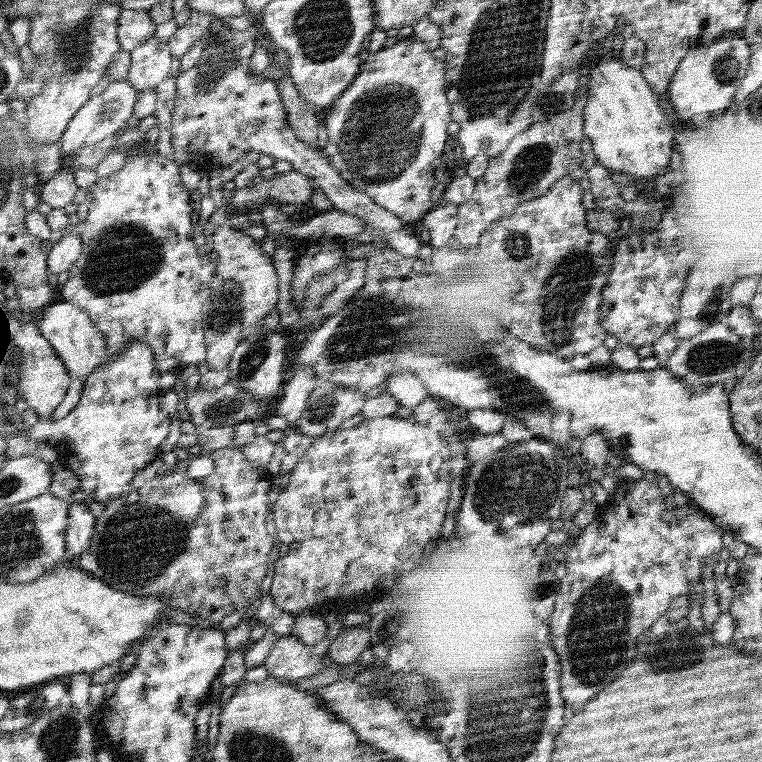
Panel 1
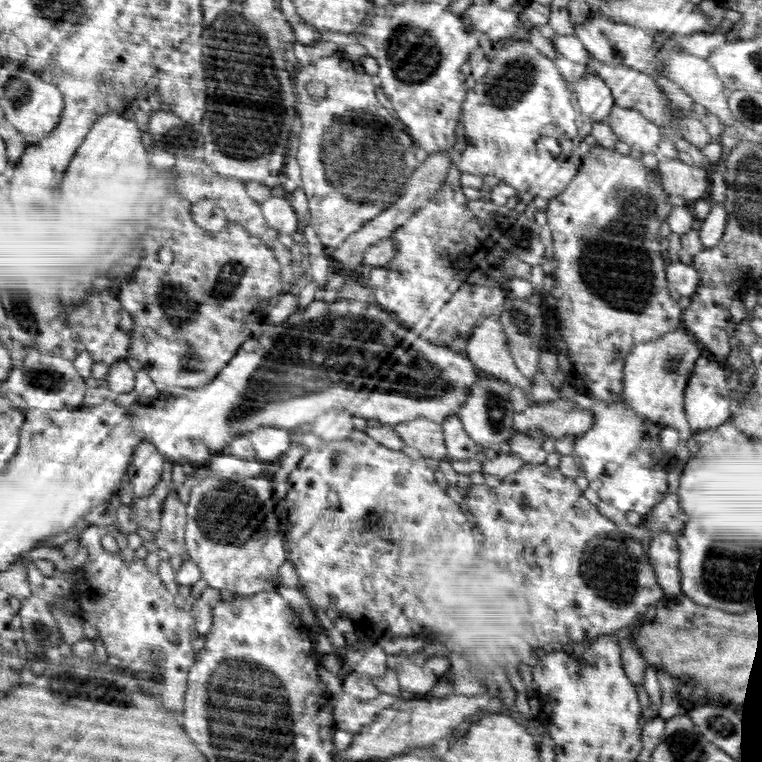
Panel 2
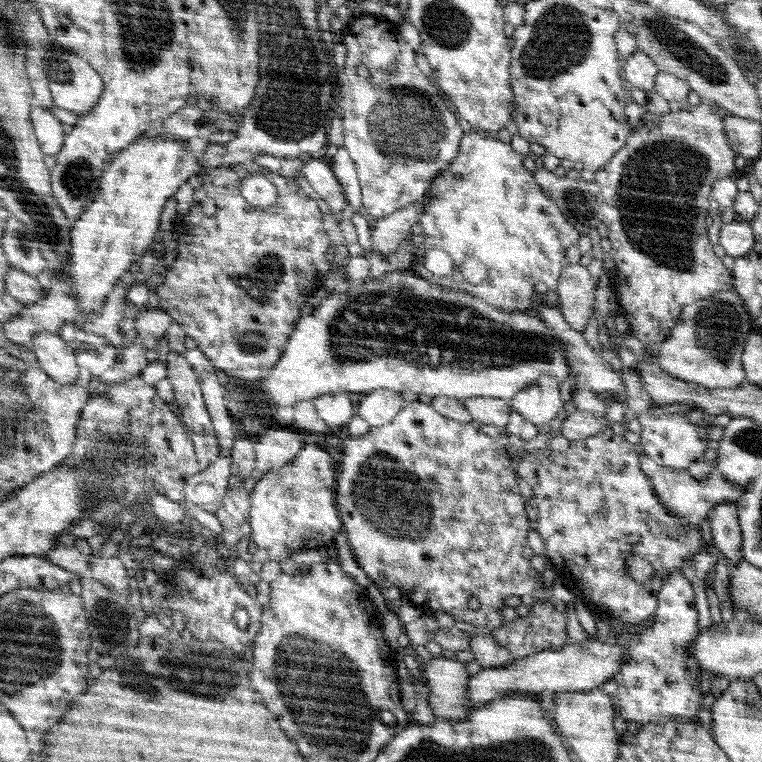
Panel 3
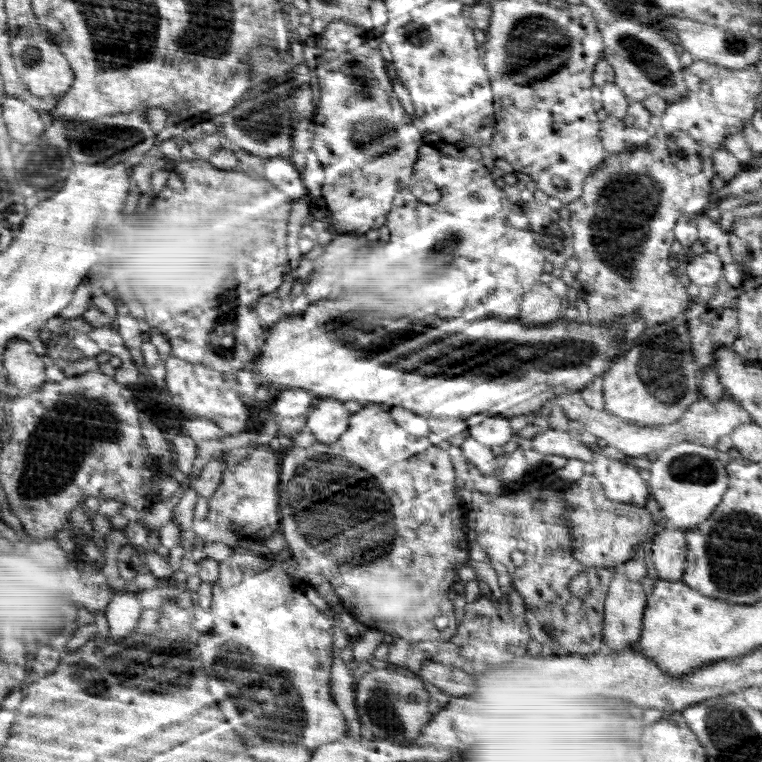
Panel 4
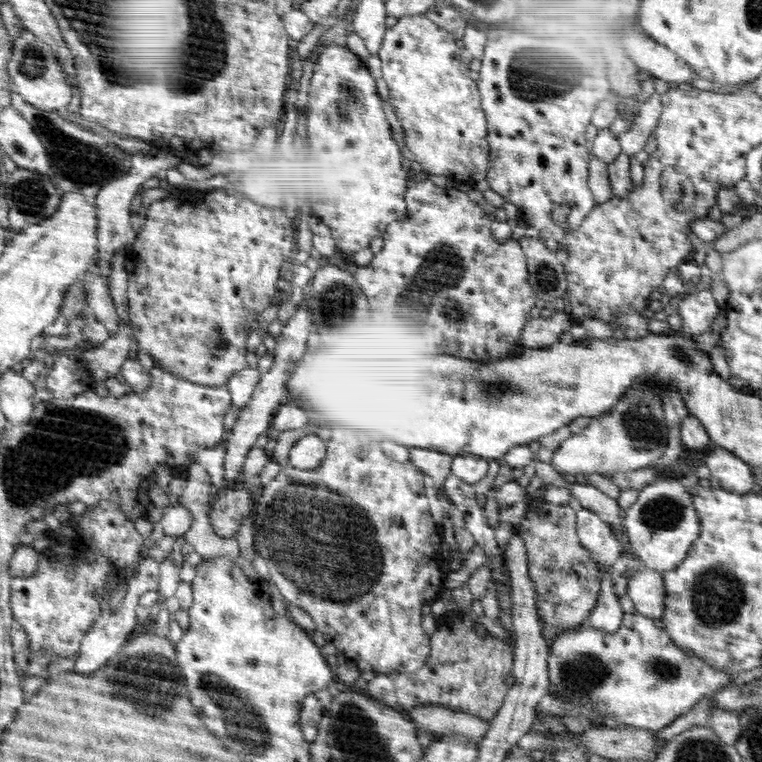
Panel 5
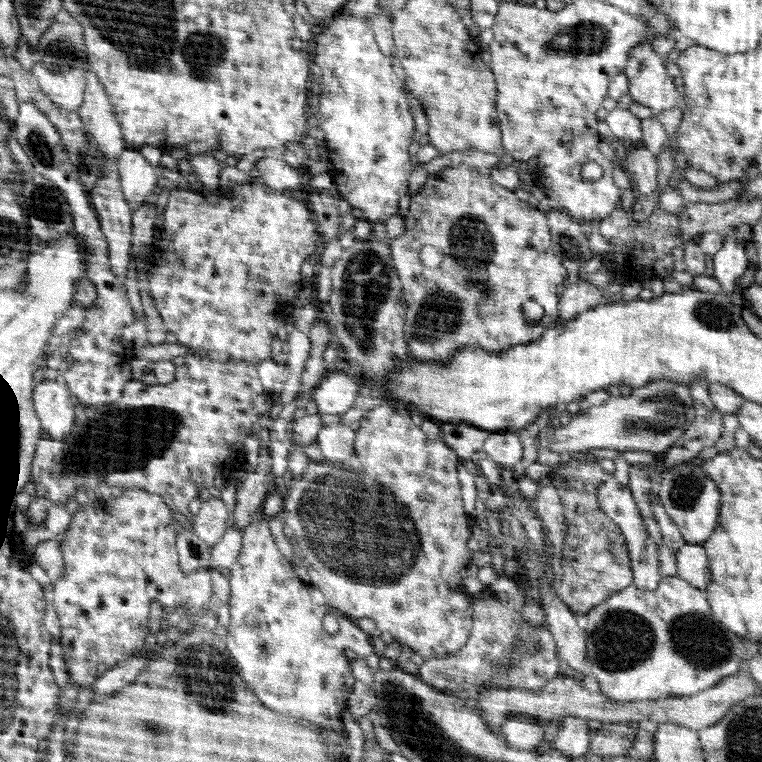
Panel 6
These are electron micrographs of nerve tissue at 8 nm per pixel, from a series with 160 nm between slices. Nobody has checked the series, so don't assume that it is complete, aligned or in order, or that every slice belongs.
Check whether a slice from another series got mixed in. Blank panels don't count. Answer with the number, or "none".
none

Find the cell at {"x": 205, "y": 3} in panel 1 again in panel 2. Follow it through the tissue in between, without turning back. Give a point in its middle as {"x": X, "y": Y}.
{"x": 499, "y": 25}

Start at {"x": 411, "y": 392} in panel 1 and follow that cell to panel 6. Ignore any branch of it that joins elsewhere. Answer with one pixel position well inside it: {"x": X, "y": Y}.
{"x": 335, "y": 443}

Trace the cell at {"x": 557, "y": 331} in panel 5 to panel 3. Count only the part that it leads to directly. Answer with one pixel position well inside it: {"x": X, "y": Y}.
{"x": 577, "y": 290}

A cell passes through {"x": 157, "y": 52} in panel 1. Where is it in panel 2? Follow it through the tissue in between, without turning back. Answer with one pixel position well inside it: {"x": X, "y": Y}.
{"x": 594, "y": 99}

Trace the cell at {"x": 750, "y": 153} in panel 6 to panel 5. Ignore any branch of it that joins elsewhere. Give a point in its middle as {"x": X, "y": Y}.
{"x": 628, "y": 246}

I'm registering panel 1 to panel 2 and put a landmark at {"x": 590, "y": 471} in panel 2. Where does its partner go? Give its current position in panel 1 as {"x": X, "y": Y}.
{"x": 158, "y": 451}

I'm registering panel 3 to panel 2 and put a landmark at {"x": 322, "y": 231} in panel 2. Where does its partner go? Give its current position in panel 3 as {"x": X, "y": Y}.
{"x": 373, "y": 202}

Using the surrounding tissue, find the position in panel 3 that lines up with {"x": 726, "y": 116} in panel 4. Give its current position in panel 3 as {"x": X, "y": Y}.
{"x": 754, "y": 90}

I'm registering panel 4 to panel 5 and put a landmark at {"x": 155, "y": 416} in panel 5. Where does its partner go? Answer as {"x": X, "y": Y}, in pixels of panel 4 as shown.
{"x": 169, "y": 395}

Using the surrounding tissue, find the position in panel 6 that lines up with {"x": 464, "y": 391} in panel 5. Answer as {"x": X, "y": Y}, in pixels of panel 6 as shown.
{"x": 496, "y": 365}

